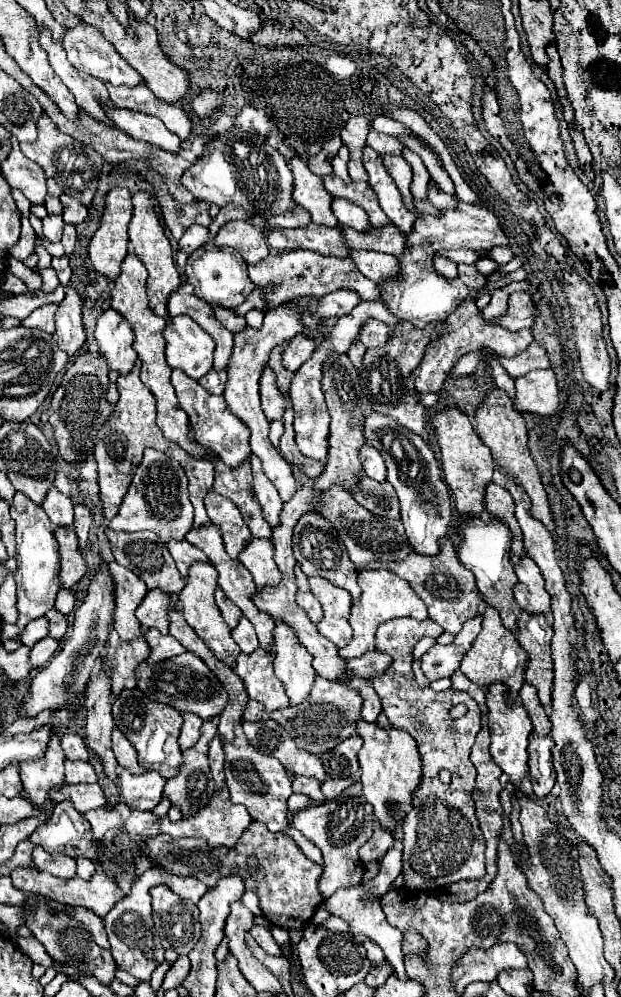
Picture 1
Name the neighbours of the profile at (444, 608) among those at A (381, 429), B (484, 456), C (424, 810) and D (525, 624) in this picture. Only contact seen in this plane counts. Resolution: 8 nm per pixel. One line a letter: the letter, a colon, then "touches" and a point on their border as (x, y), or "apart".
A: touches (430, 555)
B: apart
C: touches (437, 623)
D: apart

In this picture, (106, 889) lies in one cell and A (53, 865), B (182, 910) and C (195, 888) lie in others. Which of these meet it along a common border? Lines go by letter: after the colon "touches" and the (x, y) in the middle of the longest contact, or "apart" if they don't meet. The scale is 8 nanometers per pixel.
A: touches (54, 875)
B: apart
C: touches (113, 906)

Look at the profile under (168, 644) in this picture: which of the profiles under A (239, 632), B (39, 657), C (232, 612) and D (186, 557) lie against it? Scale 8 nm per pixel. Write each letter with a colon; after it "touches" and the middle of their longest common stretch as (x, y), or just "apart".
A: apart
B: apart
C: apart
D: apart

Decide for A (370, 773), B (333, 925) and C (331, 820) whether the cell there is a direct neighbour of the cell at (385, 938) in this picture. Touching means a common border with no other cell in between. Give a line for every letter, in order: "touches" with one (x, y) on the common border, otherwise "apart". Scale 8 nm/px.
A: apart
B: touches (342, 920)
C: touches (341, 888)

